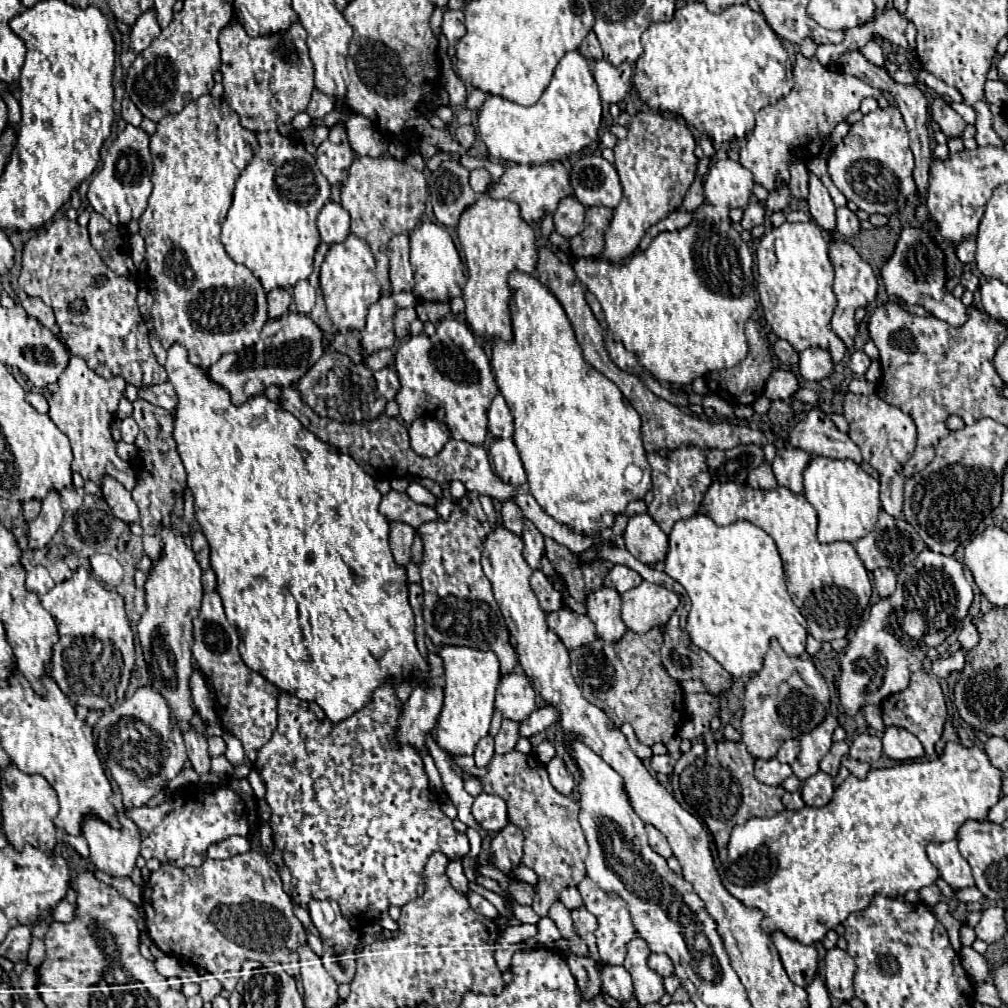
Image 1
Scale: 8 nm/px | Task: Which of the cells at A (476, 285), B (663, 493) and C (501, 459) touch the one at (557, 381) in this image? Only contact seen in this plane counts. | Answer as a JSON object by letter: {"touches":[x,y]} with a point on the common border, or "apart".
{"A":{"touches":[509,304]},"B":{"touches":[651,470]},"C":{"touches":[520,460]}}

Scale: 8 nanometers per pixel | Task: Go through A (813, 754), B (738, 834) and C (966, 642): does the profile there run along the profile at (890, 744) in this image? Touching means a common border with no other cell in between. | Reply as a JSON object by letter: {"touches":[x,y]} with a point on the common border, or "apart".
{"A":"apart","B":{"touches":[909,759]},"C":"apart"}

